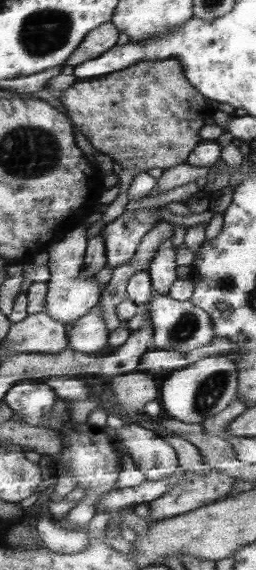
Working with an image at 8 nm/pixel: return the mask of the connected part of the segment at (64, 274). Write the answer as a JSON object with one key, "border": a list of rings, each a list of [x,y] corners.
{"border":[[[78,226],[70,228],[65,231],[60,241],[52,241],[46,248],[49,251],[48,266],[51,268],[52,276],[48,282],[49,293],[45,311],[56,322],[64,324],[75,324],[80,317],[87,315],[92,308],[100,304],[102,298],[102,286],[100,286],[97,276],[85,276],[83,264],[89,240],[82,233],[82,229]]]}

